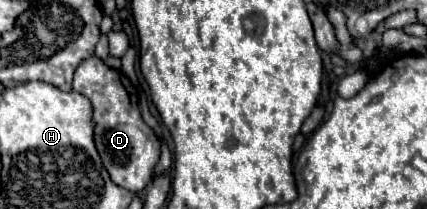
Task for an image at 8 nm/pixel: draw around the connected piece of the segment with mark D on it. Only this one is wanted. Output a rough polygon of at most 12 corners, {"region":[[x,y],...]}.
{"region":[[93,56],[73,90],[93,106],[93,138],[111,180],[151,184],[161,144],[119,70]]}

